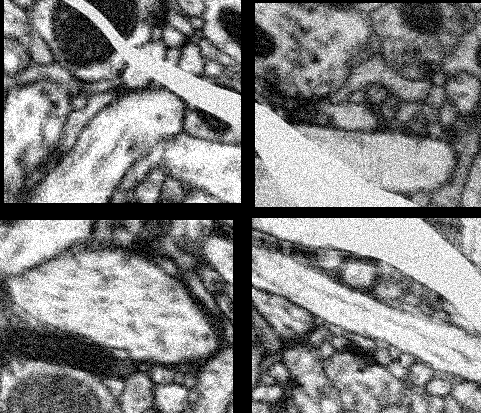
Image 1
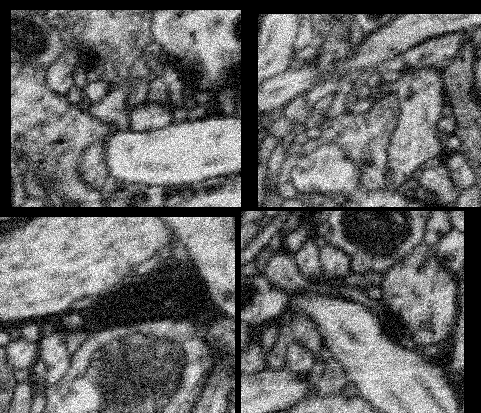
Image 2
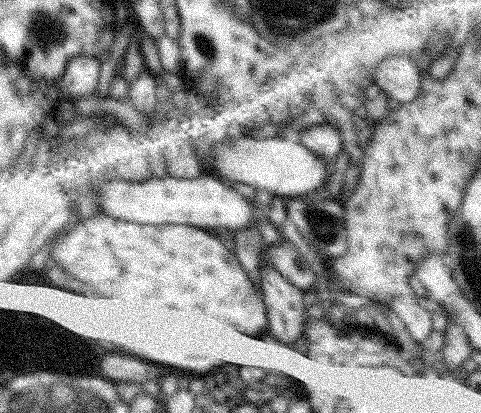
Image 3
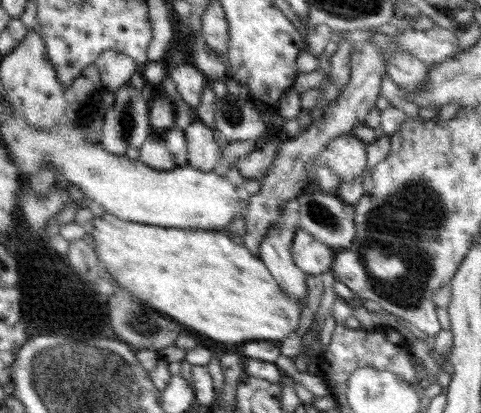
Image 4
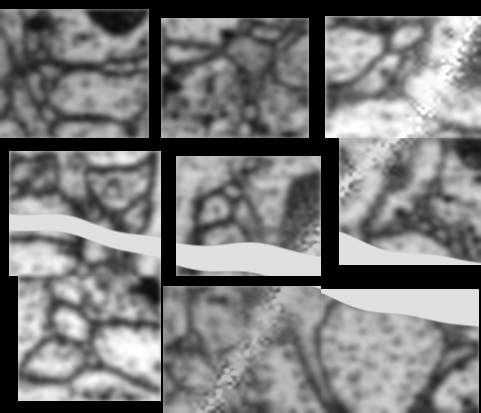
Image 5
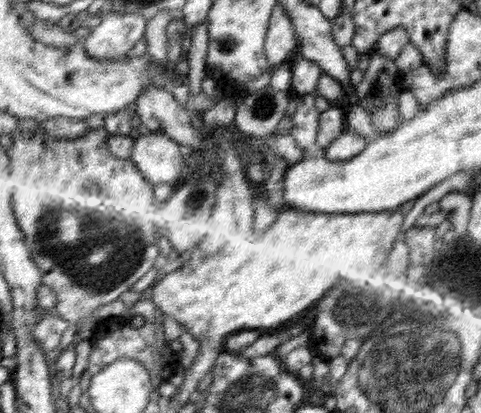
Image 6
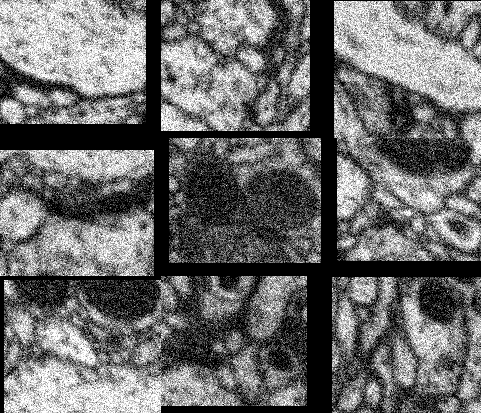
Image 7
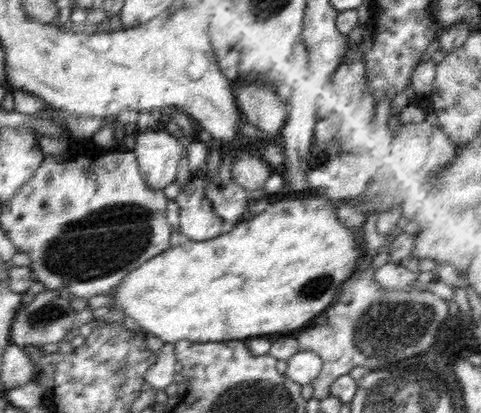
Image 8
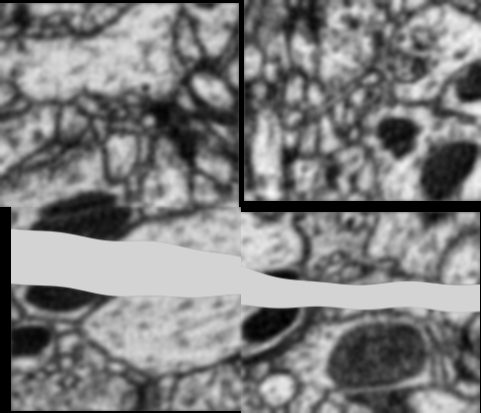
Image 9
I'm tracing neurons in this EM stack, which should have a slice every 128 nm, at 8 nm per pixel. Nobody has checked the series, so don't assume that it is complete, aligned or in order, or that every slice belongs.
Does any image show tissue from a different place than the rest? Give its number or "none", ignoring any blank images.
5

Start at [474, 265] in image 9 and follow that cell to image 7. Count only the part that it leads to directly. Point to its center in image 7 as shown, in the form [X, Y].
[349, 135]

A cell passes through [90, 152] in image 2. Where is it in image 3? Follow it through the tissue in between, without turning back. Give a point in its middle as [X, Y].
[356, 134]

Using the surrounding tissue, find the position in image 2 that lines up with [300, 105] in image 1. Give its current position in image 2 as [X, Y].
[211, 98]

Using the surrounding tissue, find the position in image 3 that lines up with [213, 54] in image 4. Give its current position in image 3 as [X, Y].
[172, 58]

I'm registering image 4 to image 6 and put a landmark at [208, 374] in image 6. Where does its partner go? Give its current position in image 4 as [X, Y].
[291, 386]

